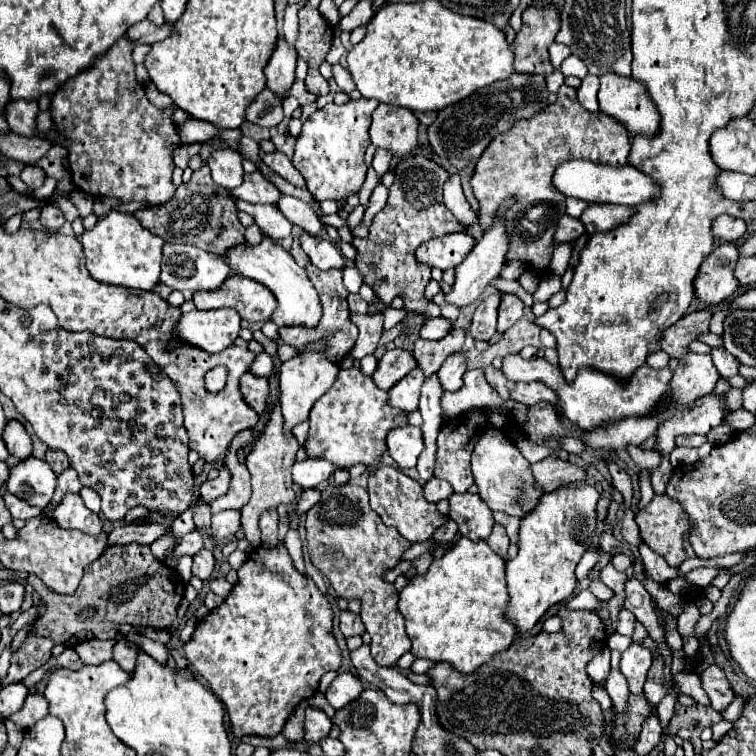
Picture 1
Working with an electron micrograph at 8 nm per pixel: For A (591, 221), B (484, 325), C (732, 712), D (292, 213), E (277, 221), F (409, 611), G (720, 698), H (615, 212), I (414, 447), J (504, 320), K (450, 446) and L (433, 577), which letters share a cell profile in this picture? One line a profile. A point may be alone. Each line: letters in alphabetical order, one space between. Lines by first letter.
A H
B
C
D
E
F L
G
I
J
K

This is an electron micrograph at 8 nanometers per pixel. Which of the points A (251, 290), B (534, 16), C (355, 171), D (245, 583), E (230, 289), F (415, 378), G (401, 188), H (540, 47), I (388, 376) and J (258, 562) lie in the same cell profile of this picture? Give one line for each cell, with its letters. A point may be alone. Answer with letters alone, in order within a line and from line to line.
A E
B H
C
D J
F
G
I

